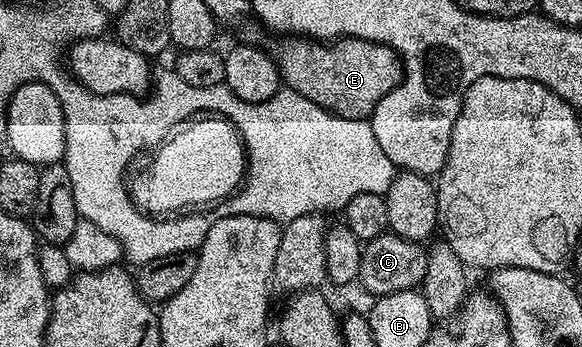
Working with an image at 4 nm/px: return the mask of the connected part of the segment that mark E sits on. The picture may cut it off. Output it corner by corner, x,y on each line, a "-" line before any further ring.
343,37
335,43
309,38
284,38
274,51
280,79
287,87
301,92
310,102
322,106
335,116
351,120
368,120
376,107
384,104
386,94
401,83
404,66
395,50
386,44

